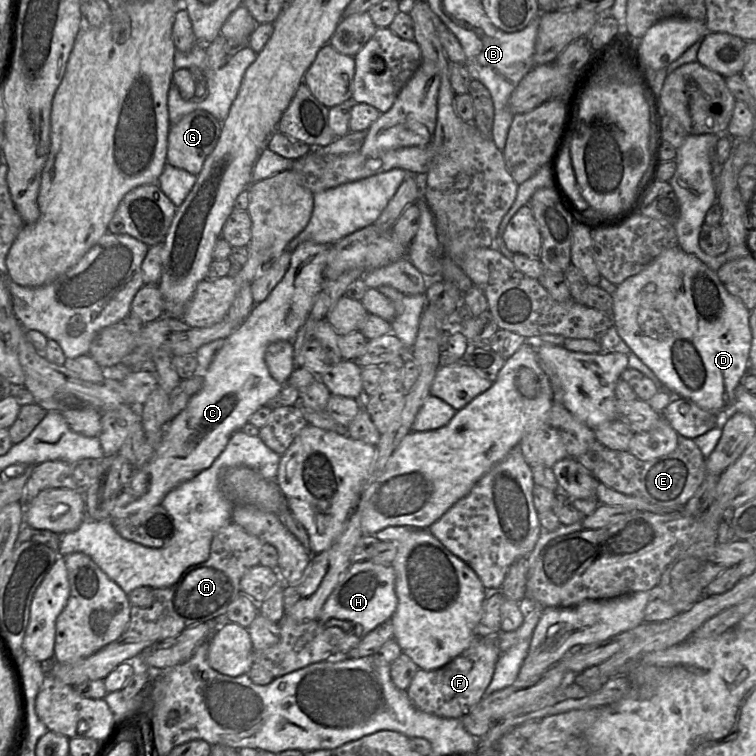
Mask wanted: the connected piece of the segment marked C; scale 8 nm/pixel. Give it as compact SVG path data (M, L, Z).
M306 241L291 252L290 265L282 280L265 300L255 304L244 322L225 339L224 345L216 353L208 368L202 371L204 380L202 389L190 397L186 407L165 427L162 439L151 459L139 468L115 499L109 520L127 517L161 505L162 500L171 490L209 468L223 451L232 434L240 430L257 409L264 406L282 390L284 385L270 375L264 359L265 351L267 346L274 341L293 341L304 326L325 281L323 269L329 245Z

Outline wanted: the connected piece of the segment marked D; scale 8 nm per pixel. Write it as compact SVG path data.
M677 246L665 250L641 272L618 284L612 297L612 321L619 336L673 397L688 399L709 412L733 405L735 389L748 370L752 344L750 311L726 290L717 271Z

